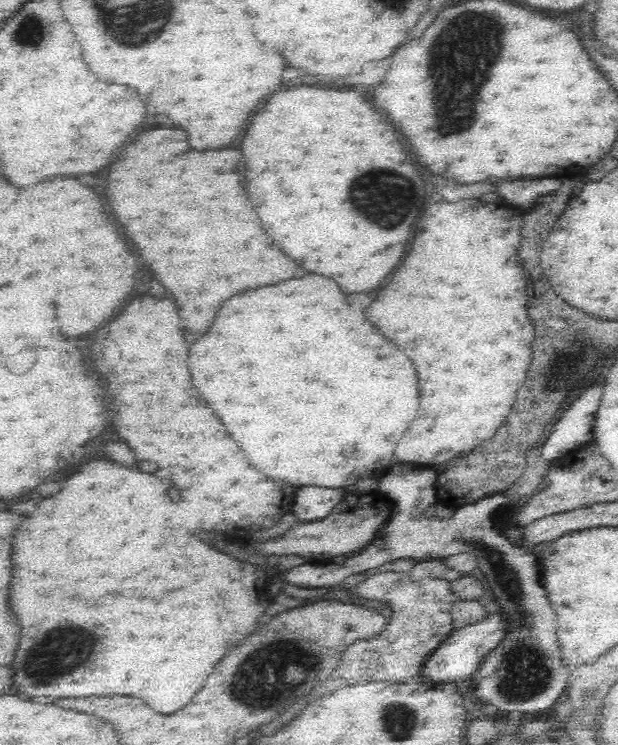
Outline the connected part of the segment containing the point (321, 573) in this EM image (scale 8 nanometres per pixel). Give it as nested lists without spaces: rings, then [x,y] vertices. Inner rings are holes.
[[[394,464],[390,468],[390,472],[382,478],[382,484],[379,485],[378,491],[389,504],[389,515],[387,521],[375,532],[371,543],[358,549],[355,555],[348,558],[343,564],[306,562],[298,565],[294,567],[294,570],[288,572],[288,582],[302,588],[330,588],[342,584],[342,581],[352,574],[360,574],[370,568],[384,569],[388,562],[400,560],[405,556],[412,562],[420,563],[458,553],[473,554],[477,558],[479,570],[485,574],[491,590],[495,594],[499,610],[508,619],[506,620],[506,638],[482,660],[479,669],[472,676],[473,680],[476,678],[476,684],[478,684],[478,696],[506,712],[518,710],[518,712],[528,712],[528,714],[540,714],[540,712],[552,708],[556,704],[556,700],[562,696],[564,688],[568,686],[568,674],[566,674],[566,667],[562,666],[562,662],[560,662],[560,652],[558,652],[560,646],[556,642],[556,636],[538,636],[538,634],[556,634],[556,616],[546,598],[546,590],[540,584],[542,573],[540,558],[536,556],[536,552],[532,552],[524,544],[510,542],[502,534],[505,530],[503,521],[506,520],[506,514],[522,505],[524,500],[509,496],[508,491],[502,490],[481,497],[476,502],[455,508],[449,517],[434,515],[426,518],[424,515],[426,508],[437,502],[436,478],[438,478],[438,474],[439,469],[437,468],[434,470],[434,468],[414,468],[412,464]]]

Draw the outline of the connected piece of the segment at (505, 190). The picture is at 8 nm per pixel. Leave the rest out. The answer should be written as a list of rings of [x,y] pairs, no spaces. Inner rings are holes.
[[[544,178],[544,180],[516,180],[516,182],[500,182],[498,194],[514,204],[522,213],[530,211],[540,204],[540,198],[558,190],[562,186],[560,180]]]

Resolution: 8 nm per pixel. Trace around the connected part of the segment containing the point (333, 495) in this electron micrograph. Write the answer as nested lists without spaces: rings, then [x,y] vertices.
[[[308,486],[295,490],[294,514],[300,521],[318,521],[326,518],[335,506],[342,502],[348,491],[362,493],[356,489],[322,488]]]

